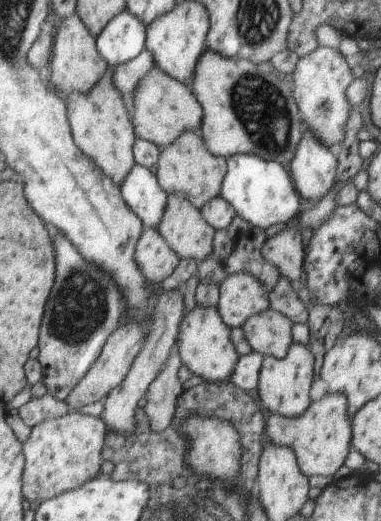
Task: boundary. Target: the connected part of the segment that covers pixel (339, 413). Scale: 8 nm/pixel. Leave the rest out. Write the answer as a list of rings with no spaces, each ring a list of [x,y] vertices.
[[[341,392],[326,393],[321,400],[313,402],[302,416],[292,418],[278,413],[270,414],[266,431],[273,443],[295,449],[298,465],[304,475],[333,476],[343,466],[345,456],[349,454],[351,426],[348,401],[347,396]]]

